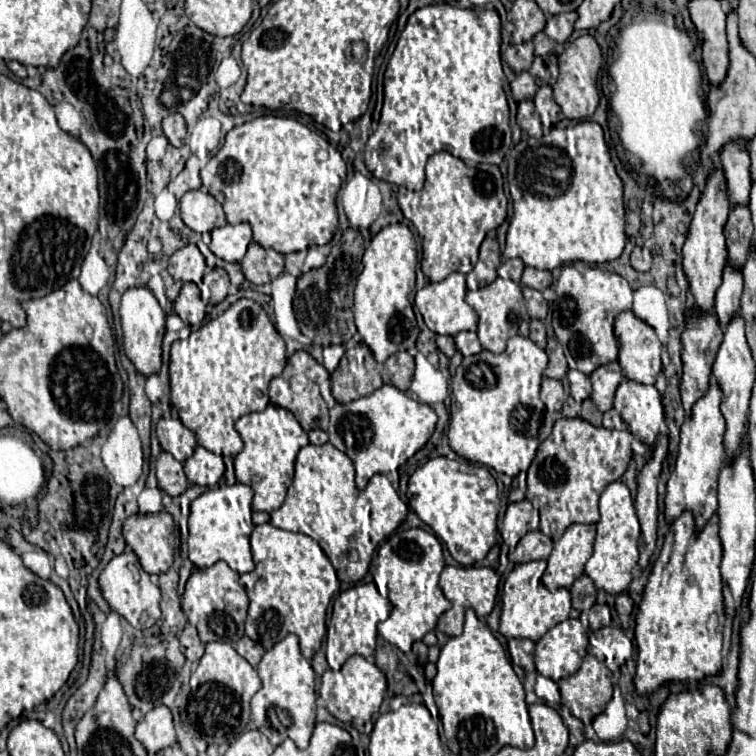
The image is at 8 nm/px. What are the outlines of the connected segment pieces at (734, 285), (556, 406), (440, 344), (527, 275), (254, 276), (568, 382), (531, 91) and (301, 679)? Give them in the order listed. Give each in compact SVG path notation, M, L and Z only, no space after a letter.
M727 258L725 270L723 270L723 280L721 280L721 286L719 286L717 298L715 298L715 312L717 312L717 318L721 324L727 324L729 318L733 314L737 314L741 292L743 292L741 270L735 268Z
M543 378L543 384L541 384L541 400L545 402L545 408L549 412L561 412L563 402L565 402L563 384L559 380Z
M437 336L437 348L439 348L447 358L451 358L451 356L457 352L455 342L453 342L451 336Z
M525 268L523 278L521 278L523 286L531 286L539 292L543 292L547 286L551 286L551 282L553 282L551 272L549 270L539 270L539 268Z
M251 242L245 258L241 260L241 268L249 282L269 284L283 272L285 258L273 248L263 248L257 242Z
M569 370L567 376L563 378L563 384L565 390L575 398L575 402L583 402L585 398L591 396L591 380L579 370Z
M529 72L517 74L517 78L511 82L511 94L515 100L531 100L537 92L537 82Z
M295 634L285 636L261 658L257 672L263 680L263 688L251 700L251 720L261 734L265 734L271 746L277 746L285 738L291 738L297 748L307 748L316 724L315 672L311 662L303 658L299 650L299 638Z

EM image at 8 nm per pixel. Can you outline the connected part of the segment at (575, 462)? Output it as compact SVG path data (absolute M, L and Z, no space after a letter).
M559 418L553 432L541 442L527 470L526 498L541 512L539 530L557 540L571 524L595 524L599 520L599 496L607 484L619 480L631 462L633 434L607 430L583 418Z

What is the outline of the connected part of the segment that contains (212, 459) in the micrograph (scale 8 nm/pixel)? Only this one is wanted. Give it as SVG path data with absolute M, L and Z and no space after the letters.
M197 446L193 456L187 458L183 466L185 466L185 474L189 482L205 486L205 488L213 488L225 472L223 458L205 450L203 446Z

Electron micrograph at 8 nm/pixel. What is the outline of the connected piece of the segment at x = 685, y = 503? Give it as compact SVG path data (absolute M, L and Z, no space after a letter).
M711 382L705 396L699 398L691 408L691 418L681 426L681 442L679 454L675 462L675 470L667 482L665 496L665 514L669 520L675 520L683 510L691 510L695 516L697 528L703 528L705 522L717 512L717 478L721 464L725 460L723 434L725 434L725 418L719 410L721 404L721 388L717 382Z

